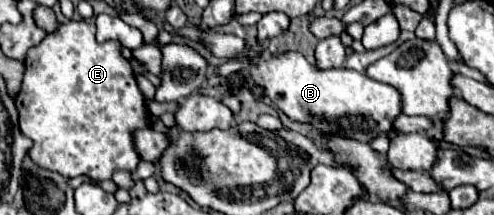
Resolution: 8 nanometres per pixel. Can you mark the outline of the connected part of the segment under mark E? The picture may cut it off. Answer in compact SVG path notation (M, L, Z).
M68 21L32 47L24 61L26 75L16 95L16 107L20 113L20 131L32 141L28 149L32 163L64 177L86 175L94 181L106 181L120 169L136 169L140 155L134 145L134 131L150 127L152 121L146 109L146 97L136 83L132 67L120 53L122 45L118 41L98 43L94 35L96 25L92 21Z

